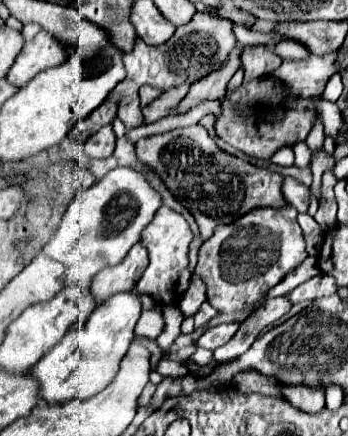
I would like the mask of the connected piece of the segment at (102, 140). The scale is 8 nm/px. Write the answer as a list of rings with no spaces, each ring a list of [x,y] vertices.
[[[105,125],[101,127],[95,135],[91,135],[87,141],[85,141],[85,153],[89,157],[95,157],[95,159],[103,159],[103,157],[109,157],[115,149],[115,133],[111,129],[111,125]]]

